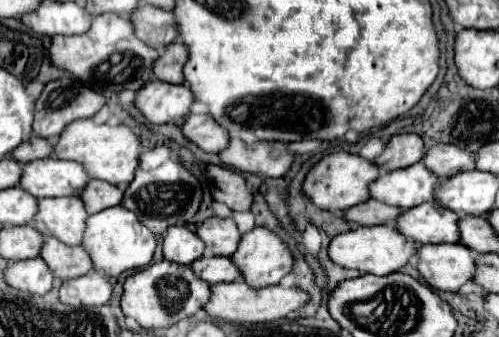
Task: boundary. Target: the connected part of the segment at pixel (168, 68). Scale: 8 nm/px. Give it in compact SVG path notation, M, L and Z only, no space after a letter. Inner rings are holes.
M172 42L164 48L164 54L154 60L152 72L158 80L170 82L170 84L182 84L182 66L186 62L186 48L180 42Z

